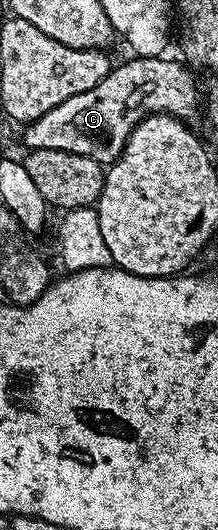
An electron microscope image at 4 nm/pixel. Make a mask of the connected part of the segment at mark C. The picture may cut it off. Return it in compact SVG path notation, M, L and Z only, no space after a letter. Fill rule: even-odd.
M159 56L129 59L133 60L118 68L116 65L98 84L91 86L91 90L83 90L83 94L59 102L59 106L47 110L43 118L35 118L24 125L26 149L83 154L102 166L108 166L119 159L134 126L146 116L164 114L186 122L200 117L199 88L197 92L194 73L184 63L176 64L170 58Z

